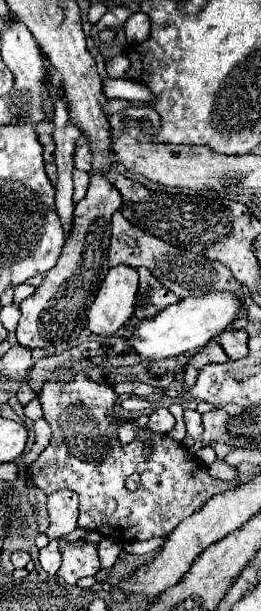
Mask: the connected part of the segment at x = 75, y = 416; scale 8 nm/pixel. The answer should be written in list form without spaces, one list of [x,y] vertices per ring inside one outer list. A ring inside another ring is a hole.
[[[78,374],[68,384],[44,384],[38,398],[52,438],[40,458],[28,466],[28,474],[32,484],[46,496],[62,488],[78,494],[80,528],[100,532],[118,544],[168,536],[178,522],[202,510],[214,494],[234,490],[242,484],[240,478],[224,482],[210,476],[198,456],[168,434],[154,434],[148,428],[140,428],[130,444],[120,444],[120,426],[136,420],[112,418],[118,394],[110,386],[90,382],[84,374]],[[146,444],[152,446],[150,454],[142,450]],[[134,472],[140,474],[140,488],[128,492],[124,482]]]

